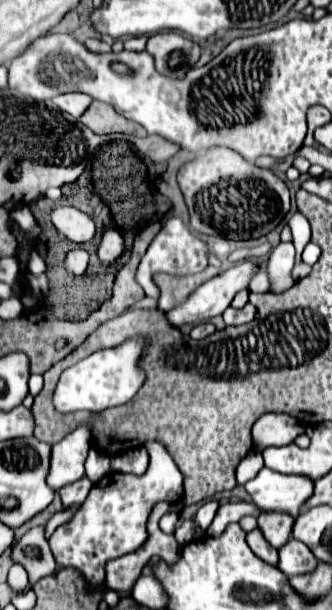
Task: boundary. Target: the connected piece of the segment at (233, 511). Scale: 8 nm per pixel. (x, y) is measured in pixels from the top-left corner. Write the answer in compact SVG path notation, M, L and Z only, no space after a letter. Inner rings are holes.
M231 501L231 503L219 505L213 523L207 527L207 535L215 537L215 535L223 533L229 523L237 523L243 515L259 515L259 509L247 501L237 501L237 503Z

